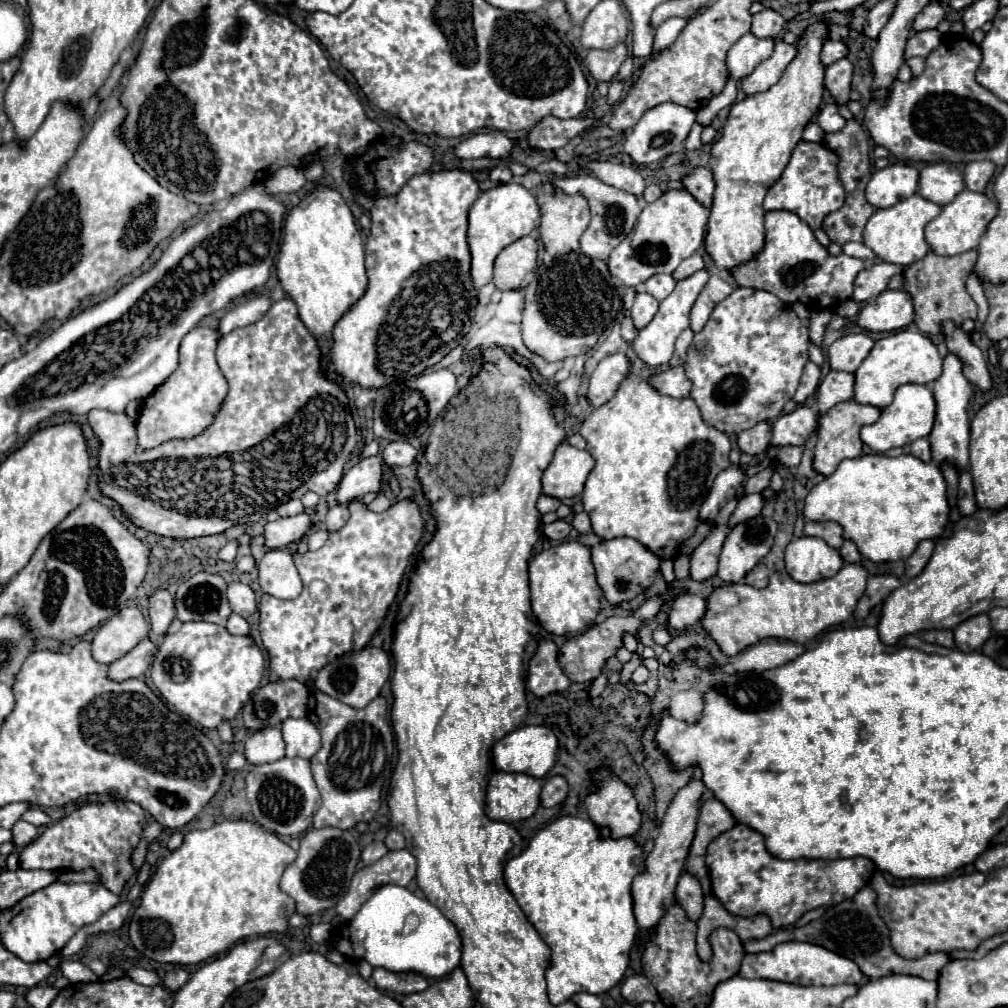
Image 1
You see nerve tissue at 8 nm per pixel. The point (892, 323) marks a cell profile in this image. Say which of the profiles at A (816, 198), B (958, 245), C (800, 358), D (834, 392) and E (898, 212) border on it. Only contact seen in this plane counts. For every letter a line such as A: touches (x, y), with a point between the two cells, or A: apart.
A: apart
B: apart
C: apart
D: apart
E: apart

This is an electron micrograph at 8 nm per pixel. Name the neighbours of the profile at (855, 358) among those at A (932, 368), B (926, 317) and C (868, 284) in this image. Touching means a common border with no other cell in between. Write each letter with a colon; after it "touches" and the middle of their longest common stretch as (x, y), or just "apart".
A: touches (866, 355)
B: apart
C: apart

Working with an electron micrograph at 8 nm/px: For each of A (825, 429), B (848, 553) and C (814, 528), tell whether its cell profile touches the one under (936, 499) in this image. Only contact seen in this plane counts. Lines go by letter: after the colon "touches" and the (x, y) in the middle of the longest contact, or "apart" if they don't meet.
A: touches (841, 461)
B: touches (856, 547)
C: touches (830, 521)

